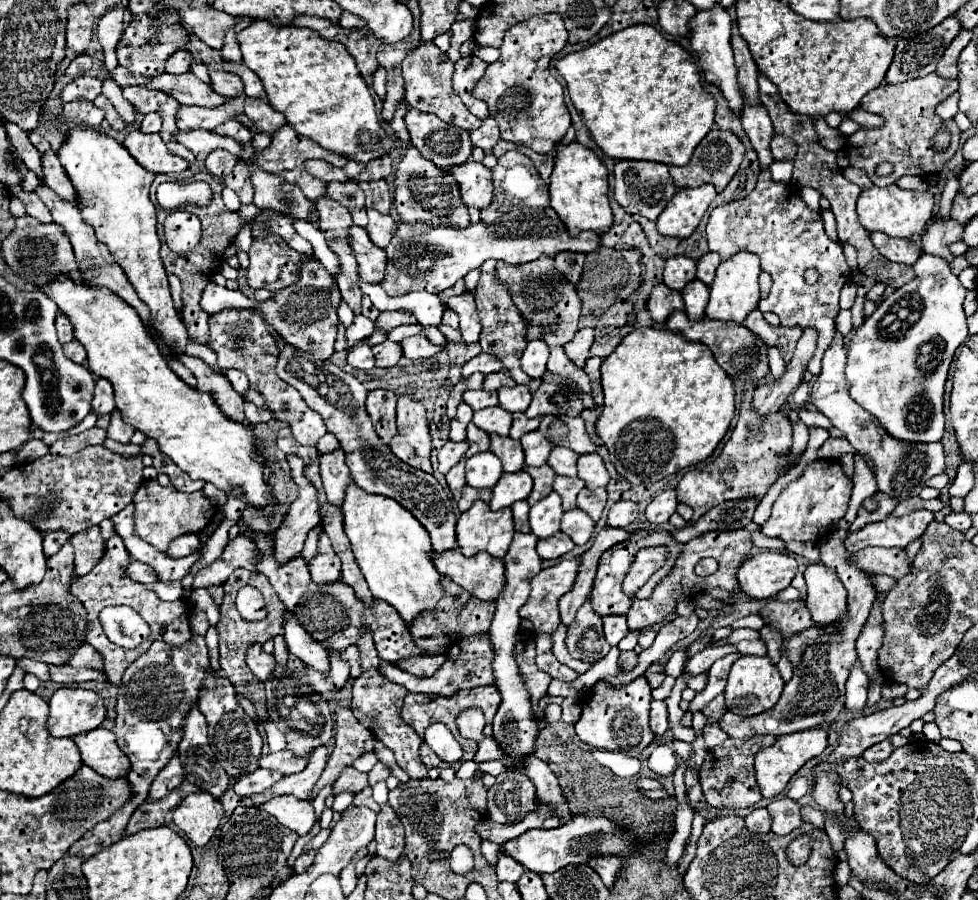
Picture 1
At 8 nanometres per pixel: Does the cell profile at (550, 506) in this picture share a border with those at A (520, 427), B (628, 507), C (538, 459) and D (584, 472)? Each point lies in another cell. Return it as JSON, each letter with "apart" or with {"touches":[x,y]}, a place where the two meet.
{"A":"apart","B":"apart","C":"apart","D":"apart"}

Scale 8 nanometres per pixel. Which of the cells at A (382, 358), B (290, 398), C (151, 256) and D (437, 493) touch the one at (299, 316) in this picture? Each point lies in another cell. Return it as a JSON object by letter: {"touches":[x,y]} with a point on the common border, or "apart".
{"A":"apart","B":{"touches":[266,321]},"C":"apart","D":{"touches":[300,349]}}

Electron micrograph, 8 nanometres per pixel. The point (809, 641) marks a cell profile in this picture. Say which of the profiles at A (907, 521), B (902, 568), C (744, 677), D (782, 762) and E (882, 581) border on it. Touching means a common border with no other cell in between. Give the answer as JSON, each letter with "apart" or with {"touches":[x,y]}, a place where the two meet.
{"A":{"touches":[847,549]},"B":{"touches":[857,567]},"C":{"touches":[760,712]},"D":{"touches":[801,731]},"E":{"touches":[872,584]}}

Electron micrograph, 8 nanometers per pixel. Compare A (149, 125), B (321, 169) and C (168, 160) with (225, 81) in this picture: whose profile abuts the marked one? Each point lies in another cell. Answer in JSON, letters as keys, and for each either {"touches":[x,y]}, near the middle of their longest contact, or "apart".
{"A":"apart","B":"apart","C":"apart"}

